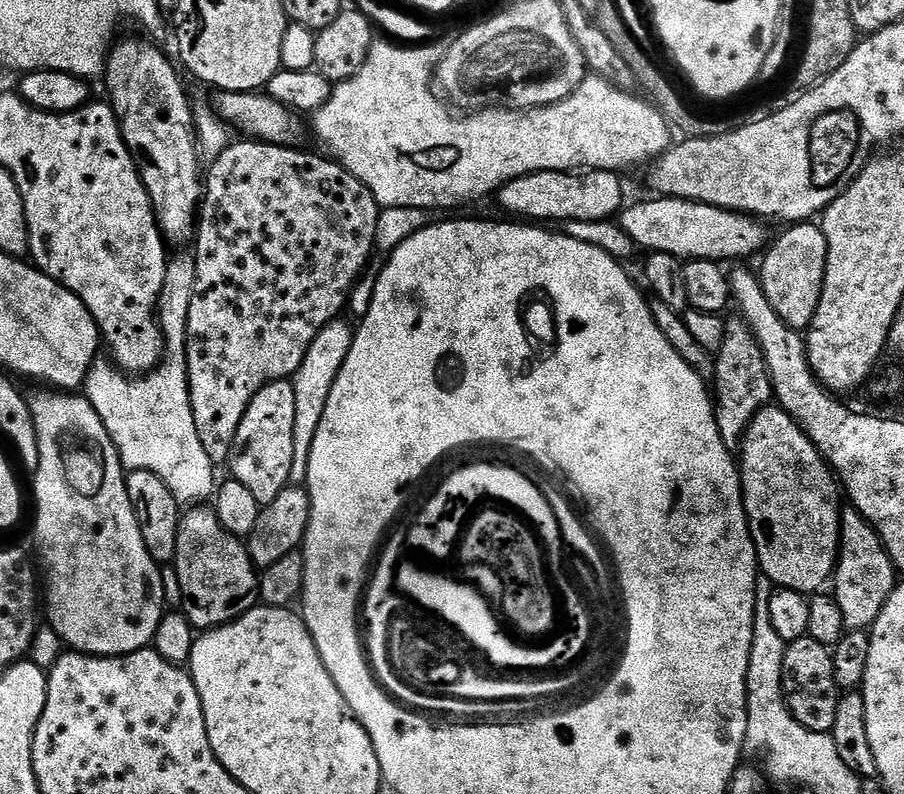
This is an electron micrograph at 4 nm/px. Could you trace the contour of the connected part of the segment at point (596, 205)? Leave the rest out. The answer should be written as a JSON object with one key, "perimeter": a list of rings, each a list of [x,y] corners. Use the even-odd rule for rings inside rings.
{"perimeter":[[[584,170],[577,174],[570,172],[535,172],[522,178],[514,178],[503,184],[498,193],[498,203],[509,217],[523,218],[528,222],[548,222],[544,220],[573,220],[576,224],[596,224],[599,220],[608,220],[625,207],[624,184],[614,172],[603,170]]]}

